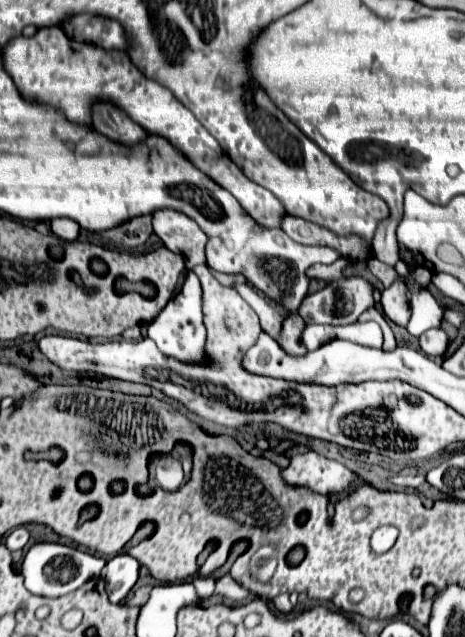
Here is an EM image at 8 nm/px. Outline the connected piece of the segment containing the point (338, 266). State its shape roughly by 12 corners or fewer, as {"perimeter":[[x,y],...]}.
{"perimeter":[[340,257],[332,265],[312,265],[310,279],[324,279],[326,285],[344,279],[348,259]]}

